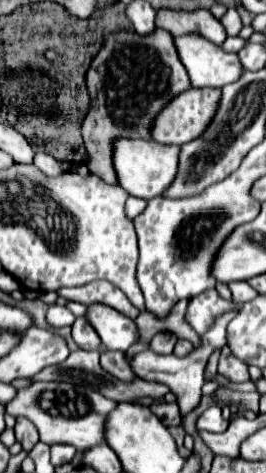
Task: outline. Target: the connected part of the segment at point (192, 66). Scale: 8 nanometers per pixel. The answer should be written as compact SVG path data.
M199 35L177 37L175 45L193 87L221 89L223 85L239 81L245 71L237 53L227 53Z

